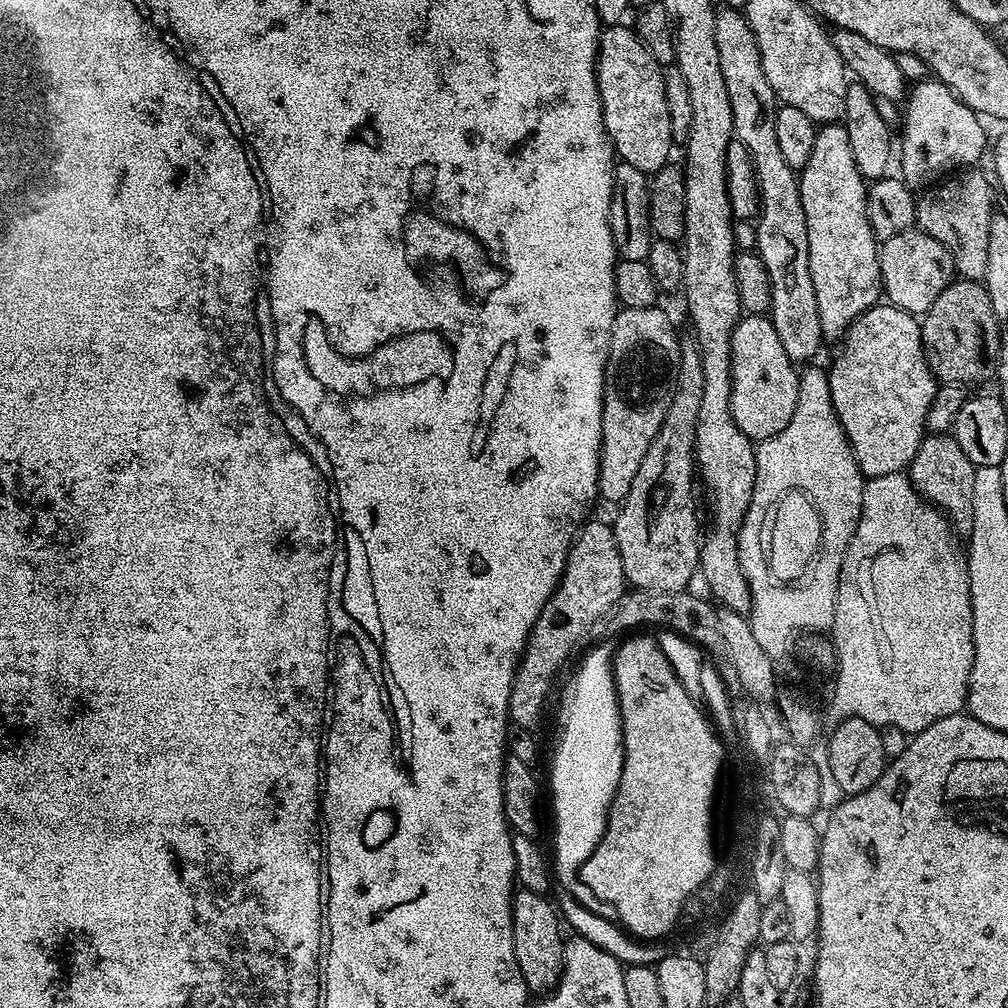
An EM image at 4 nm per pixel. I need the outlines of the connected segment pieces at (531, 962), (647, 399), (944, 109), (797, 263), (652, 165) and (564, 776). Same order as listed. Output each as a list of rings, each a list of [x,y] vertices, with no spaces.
[[[521,887],[512,893],[512,929],[514,930],[514,958],[529,993],[544,994],[556,987],[564,973],[565,933],[560,933],[562,916],[557,905],[548,901],[542,893],[531,892]]]
[[[660,306],[655,308],[621,307],[616,314],[610,338],[608,361],[604,371],[602,442],[598,470],[598,496],[601,501],[623,502],[626,494],[630,494],[630,485],[633,484],[634,477],[638,475],[638,466],[642,466],[642,458],[646,458],[646,450],[650,450],[650,442],[654,442],[654,434],[658,434],[658,426],[662,426],[662,418],[666,418],[666,410],[670,410],[670,398],[674,394],[678,378],[682,340],[681,337],[676,337],[676,328],[662,308]]]
[[[929,78],[915,81],[902,104],[904,141],[898,144],[898,164],[900,160],[903,179],[908,182],[924,180],[935,172],[947,173],[975,165],[972,163],[990,144],[990,138],[988,142],[980,123],[981,117],[967,108],[940,80]]]
[[[721,7],[714,22],[714,42],[718,42],[718,66],[722,66],[722,78],[726,81],[726,94],[730,98],[732,131],[735,139],[750,150],[756,171],[760,211],[755,221],[755,251],[760,253],[762,262],[766,262],[766,274],[770,274],[770,319],[774,330],[778,330],[786,354],[793,364],[800,366],[815,361],[812,359],[819,354],[820,343],[825,343],[826,337],[818,318],[814,278],[810,278],[810,246],[798,172],[786,166],[786,158],[782,158],[778,146],[778,133],[774,131],[778,101],[766,79],[766,70],[762,70],[762,54],[747,15],[739,8]]]
[[[627,23],[609,24],[600,33],[600,50],[596,57],[596,81],[598,94],[602,102],[604,130],[612,141],[615,155],[630,166],[638,166],[645,174],[655,174],[659,168],[669,163],[668,156],[674,151],[672,131],[670,130],[670,109],[666,106],[666,86],[664,85],[664,68],[646,50]]]
[[[604,640],[596,644],[584,656],[580,669],[572,676],[572,681],[564,688],[564,705],[560,708],[560,737],[556,740],[556,749],[552,752],[552,812],[556,815],[556,864],[560,868],[579,868],[594,854],[598,842],[602,838],[604,829],[608,826],[608,811],[612,808],[614,794],[620,788],[620,775],[624,765],[624,733],[620,730],[620,703],[616,700],[616,678],[612,674],[612,661],[615,657],[617,645]]]

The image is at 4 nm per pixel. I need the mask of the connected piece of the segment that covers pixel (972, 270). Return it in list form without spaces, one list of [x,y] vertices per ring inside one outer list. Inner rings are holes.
[[[976,170],[957,171],[947,177],[949,180],[945,184],[930,189],[928,196],[921,195],[916,201],[916,224],[919,231],[930,234],[930,238],[946,246],[955,271],[963,279],[983,281],[990,250],[990,222],[994,215],[994,184],[988,172],[972,171]]]

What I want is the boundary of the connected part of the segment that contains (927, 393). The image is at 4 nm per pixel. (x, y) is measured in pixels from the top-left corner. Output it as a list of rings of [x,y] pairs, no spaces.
[[[878,302],[872,308],[867,308],[861,316],[853,320],[848,331],[842,337],[842,343],[839,345],[840,357],[833,362],[832,368],[827,369],[828,381],[830,382],[830,398],[834,402],[834,410],[840,419],[842,430],[852,447],[854,458],[860,467],[860,473],[865,478],[881,476],[882,474],[894,474],[895,472],[904,472],[908,465],[911,464],[914,454],[918,454],[918,446],[924,441],[926,429],[928,426],[928,415],[930,414],[930,404],[934,402],[934,394],[938,387],[938,381],[932,375],[930,366],[924,357],[924,339],[920,333],[921,321],[913,313],[896,308],[893,304],[887,302]]]

